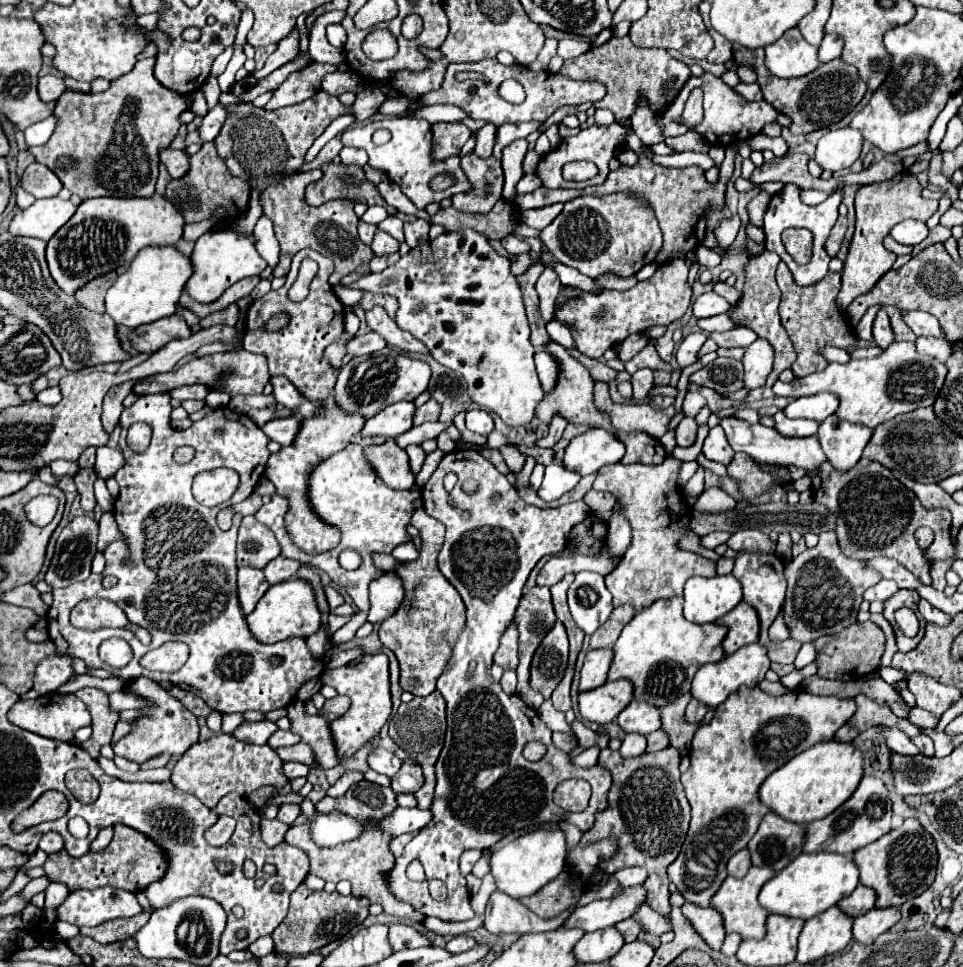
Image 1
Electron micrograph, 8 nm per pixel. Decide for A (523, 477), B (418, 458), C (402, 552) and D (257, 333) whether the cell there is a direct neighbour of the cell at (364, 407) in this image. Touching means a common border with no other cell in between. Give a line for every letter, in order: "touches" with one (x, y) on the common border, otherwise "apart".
A: apart
B: apart
C: apart
D: touches (336, 380)

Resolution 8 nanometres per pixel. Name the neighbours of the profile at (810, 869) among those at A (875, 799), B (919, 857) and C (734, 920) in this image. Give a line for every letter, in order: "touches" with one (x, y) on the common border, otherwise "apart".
A: touches (827, 851)
B: touches (857, 867)
C: touches (759, 893)

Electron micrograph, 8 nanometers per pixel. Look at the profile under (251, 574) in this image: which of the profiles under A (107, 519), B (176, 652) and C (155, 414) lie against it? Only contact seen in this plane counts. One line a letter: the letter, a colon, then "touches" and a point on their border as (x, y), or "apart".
A: apart
B: apart
C: touches (238, 594)

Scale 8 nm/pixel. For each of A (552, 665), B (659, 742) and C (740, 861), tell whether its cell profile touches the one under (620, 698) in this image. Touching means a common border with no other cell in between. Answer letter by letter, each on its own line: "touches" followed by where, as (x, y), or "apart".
A: apart
B: apart
C: apart

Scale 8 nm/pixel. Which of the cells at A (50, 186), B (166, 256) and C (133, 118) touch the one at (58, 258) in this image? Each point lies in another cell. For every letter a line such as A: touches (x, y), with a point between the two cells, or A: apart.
A: apart
B: touches (148, 246)
C: touches (120, 196)

